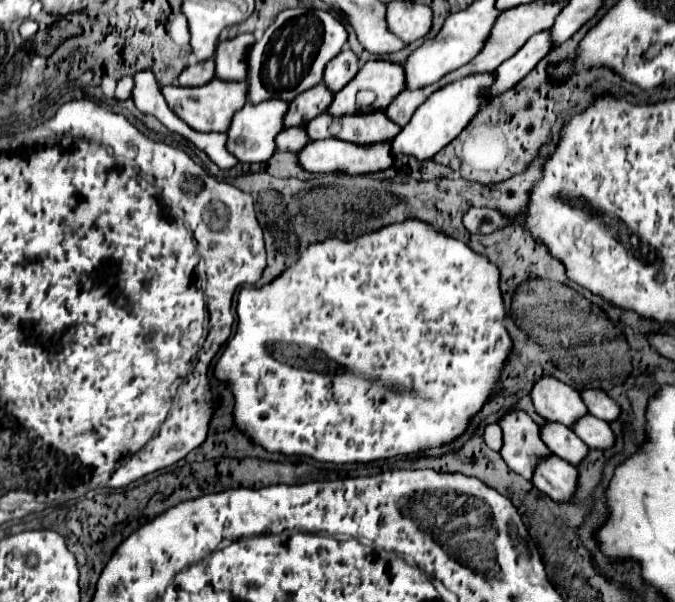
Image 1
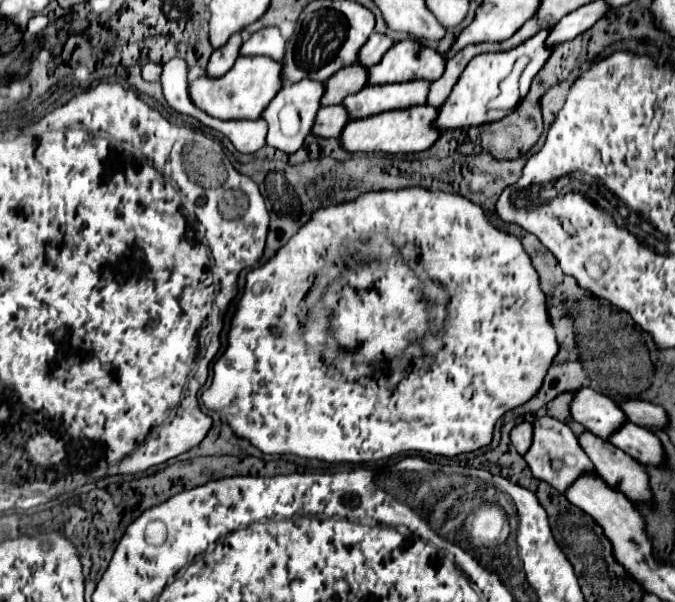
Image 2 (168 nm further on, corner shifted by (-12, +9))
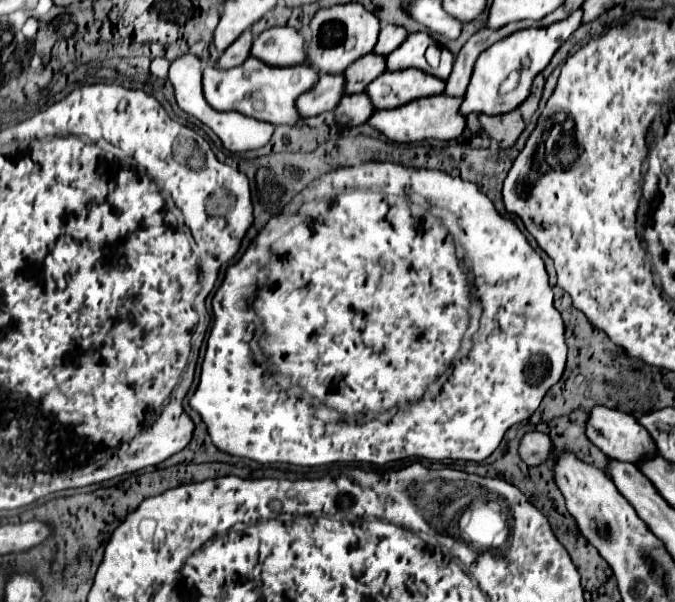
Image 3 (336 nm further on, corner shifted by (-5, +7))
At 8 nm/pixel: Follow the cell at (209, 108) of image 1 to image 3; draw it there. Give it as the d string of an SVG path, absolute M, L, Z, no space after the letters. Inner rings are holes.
M249 57L243 65L233 69L217 69L207 67L203 73L203 89L205 99L217 111L237 111L249 115L259 121L267 121L273 125L297 125L303 117L297 111L297 99L311 91L319 81L319 73L309 65L295 65L295 67L271 67L257 57Z

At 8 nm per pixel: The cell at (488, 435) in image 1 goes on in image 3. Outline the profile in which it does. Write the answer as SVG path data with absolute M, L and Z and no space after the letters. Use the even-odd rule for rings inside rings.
M539 431L527 433L519 447L519 455L529 467L539 467L541 463L545 463L547 457L551 455L551 451L553 451L551 437L545 433L539 433Z

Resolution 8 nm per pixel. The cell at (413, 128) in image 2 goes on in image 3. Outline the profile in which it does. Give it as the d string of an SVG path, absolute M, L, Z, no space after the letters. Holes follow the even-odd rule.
M443 93L431 95L431 97L421 97L407 105L401 105L397 109L381 109L381 111L373 113L373 117L369 119L369 125L375 127L377 131L381 131L391 141L399 141L399 143L413 143L413 141L423 141L423 139L449 141L449 139L459 137L467 125L465 115L459 111L461 103L463 103L463 97L449 97Z

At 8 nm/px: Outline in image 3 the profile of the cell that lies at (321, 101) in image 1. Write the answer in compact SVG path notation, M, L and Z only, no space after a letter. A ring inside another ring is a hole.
M369 53L369 55L361 57L361 61L353 63L345 71L345 77L349 77L349 95L363 93L365 87L373 79L377 79L381 73L385 73L385 55Z

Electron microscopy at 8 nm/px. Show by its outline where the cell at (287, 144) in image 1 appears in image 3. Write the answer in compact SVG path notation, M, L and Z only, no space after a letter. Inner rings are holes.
M367 93L345 95L345 101L341 101L341 105L337 105L337 109L335 109L337 121L345 127L355 127L355 125L367 123L373 113L375 113L375 107Z

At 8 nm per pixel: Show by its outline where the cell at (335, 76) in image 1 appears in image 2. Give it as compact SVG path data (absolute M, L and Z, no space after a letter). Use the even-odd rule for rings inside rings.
M372 33L370 39L364 43L364 47L358 51L358 65L362 67L372 67L376 63L380 63L382 55L390 49L392 45L392 39L386 37L386 35L380 35L380 33Z

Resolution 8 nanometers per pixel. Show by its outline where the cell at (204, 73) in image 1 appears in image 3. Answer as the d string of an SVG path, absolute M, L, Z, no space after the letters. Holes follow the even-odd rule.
M245 31L217 61L219 69L231 69L241 65L249 55L251 55L251 45L253 45L253 33Z

